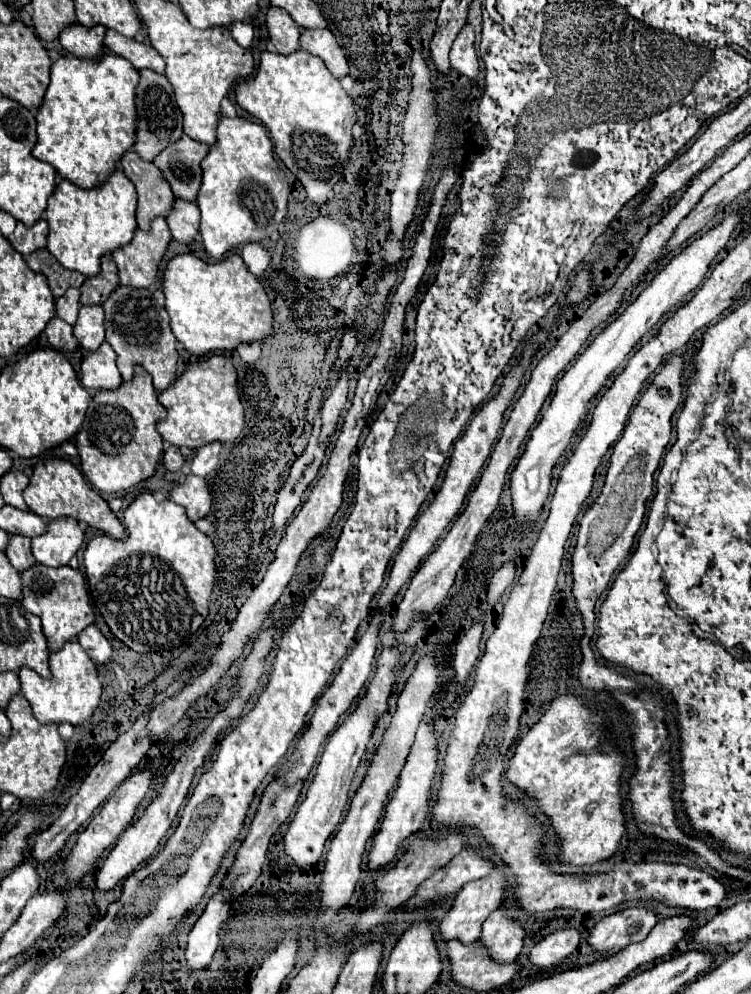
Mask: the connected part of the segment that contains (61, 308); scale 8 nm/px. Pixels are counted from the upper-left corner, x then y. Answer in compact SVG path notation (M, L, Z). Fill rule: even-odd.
M69 288L61 298L57 298L55 310L61 320L65 320L67 324L75 324L77 312L79 312L79 290Z

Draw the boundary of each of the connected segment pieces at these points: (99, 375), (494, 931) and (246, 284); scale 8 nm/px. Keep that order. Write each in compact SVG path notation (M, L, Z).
M103 342L95 352L87 354L81 364L83 386L89 390L115 390L115 386L119 386L123 380L115 366L115 358L117 356L107 342Z
M501 906L483 924L483 932L479 940L489 948L491 954L497 956L497 960L515 960L521 954L523 940L525 940L525 928L517 918L505 916L507 908Z
M177 254L163 270L161 290L171 318L171 332L195 356L233 350L239 342L263 340L271 332L273 314L265 288L247 270L239 254L227 254L219 262L203 262L193 254Z

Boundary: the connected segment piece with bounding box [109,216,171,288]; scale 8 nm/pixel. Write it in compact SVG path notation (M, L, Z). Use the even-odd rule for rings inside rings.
M157 216L151 220L151 228L145 232L135 230L131 244L113 250L109 256L117 264L119 282L131 286L151 286L157 280L157 264L171 240L165 218Z

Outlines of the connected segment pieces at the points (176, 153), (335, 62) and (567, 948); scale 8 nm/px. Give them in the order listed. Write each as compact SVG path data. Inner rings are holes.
M181 136L179 142L167 146L153 164L163 172L175 196L185 196L185 200L195 202L195 192L201 184L199 160L207 154L207 144L195 142L189 136Z
M301 28L299 44L303 50L319 56L335 78L349 74L347 58L343 54L343 50L339 48L331 30L327 30L327 28Z
M563 928L545 936L529 952L529 962L535 966L555 966L569 954L573 954L583 940L583 934L577 928Z

